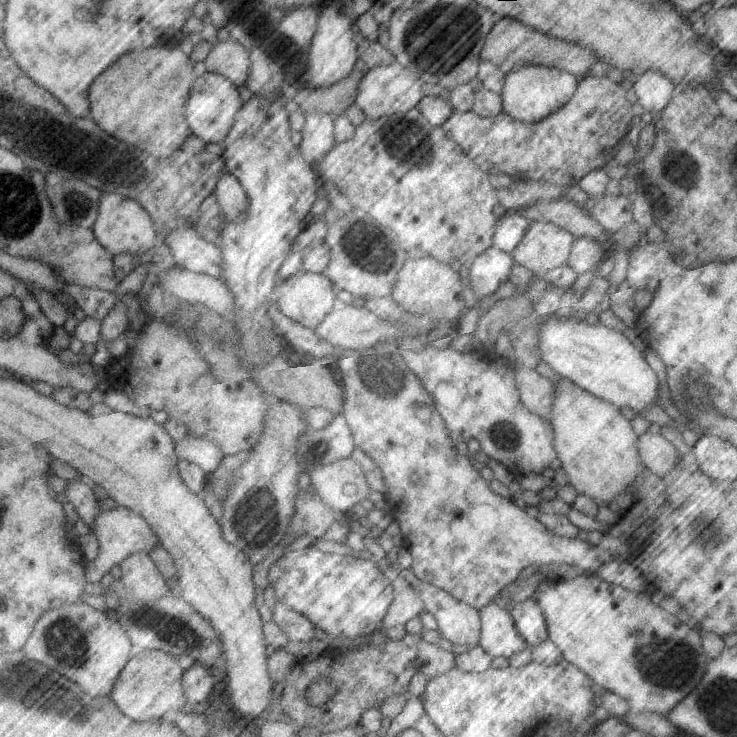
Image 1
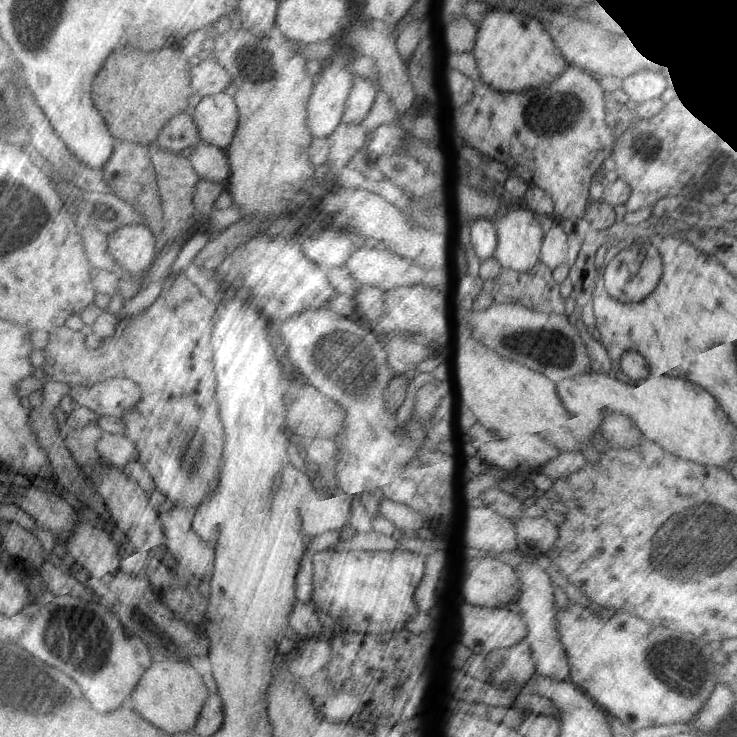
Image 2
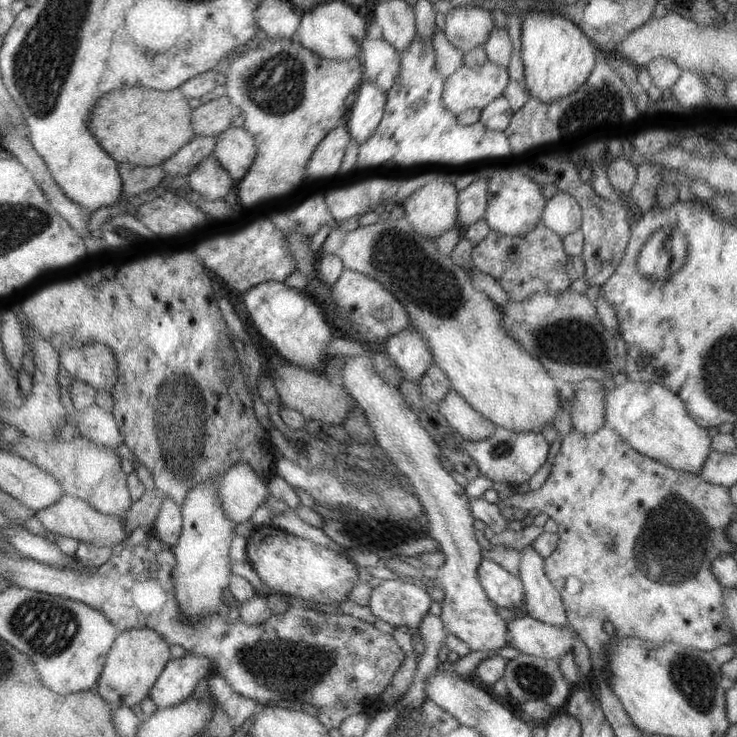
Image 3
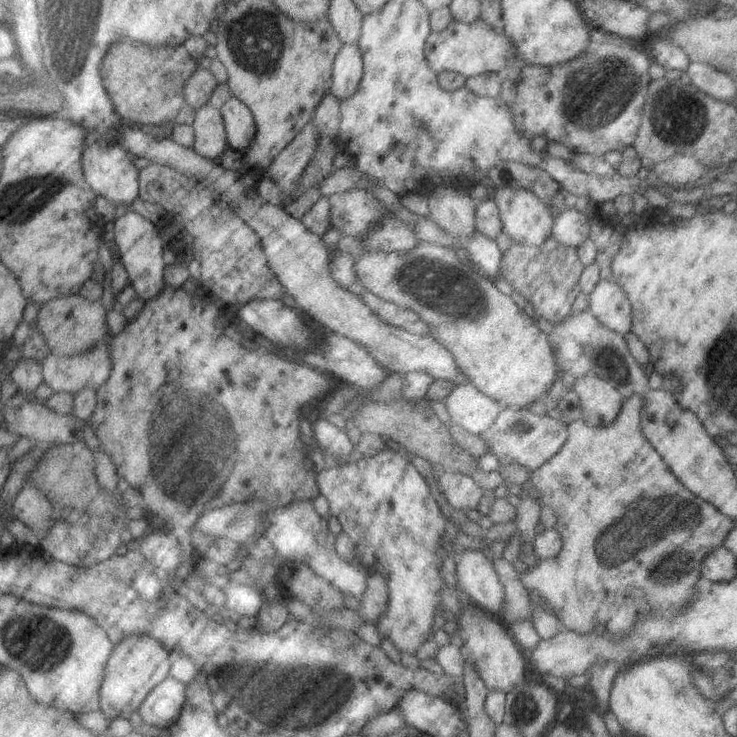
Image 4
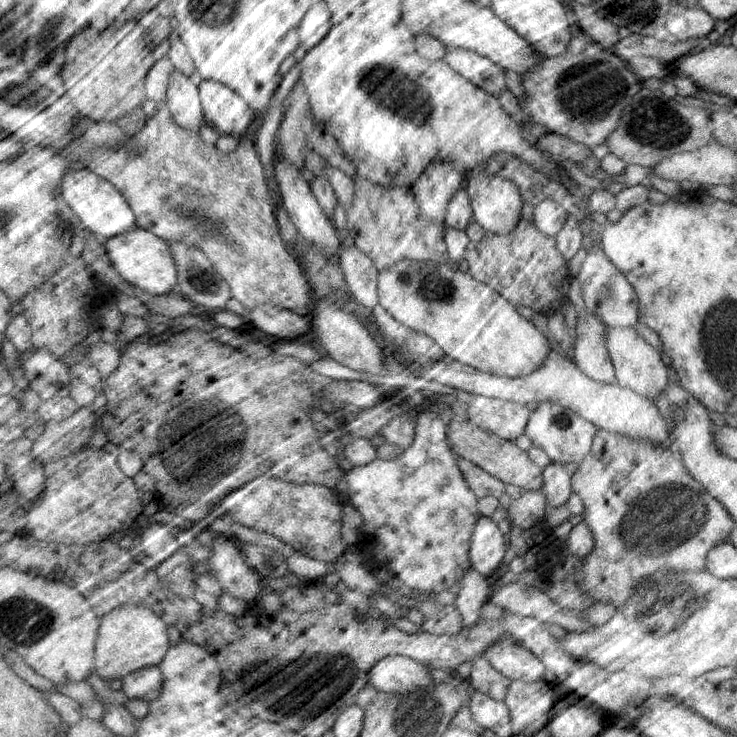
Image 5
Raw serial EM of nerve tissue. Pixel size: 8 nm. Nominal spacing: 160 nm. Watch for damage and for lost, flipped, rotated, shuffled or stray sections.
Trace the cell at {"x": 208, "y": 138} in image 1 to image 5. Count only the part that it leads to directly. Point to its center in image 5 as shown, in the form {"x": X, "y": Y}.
{"x": 223, "y": 109}

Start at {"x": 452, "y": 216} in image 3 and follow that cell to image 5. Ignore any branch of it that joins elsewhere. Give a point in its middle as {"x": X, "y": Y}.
{"x": 432, "y": 192}

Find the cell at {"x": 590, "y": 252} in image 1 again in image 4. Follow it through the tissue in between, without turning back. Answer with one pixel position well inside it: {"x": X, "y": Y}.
{"x": 571, "y": 228}

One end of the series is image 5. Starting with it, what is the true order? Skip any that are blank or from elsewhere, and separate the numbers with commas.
5, 4, 3, 2, 1

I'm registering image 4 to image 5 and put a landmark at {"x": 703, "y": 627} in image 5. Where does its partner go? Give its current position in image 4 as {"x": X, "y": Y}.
{"x": 687, "y": 618}

